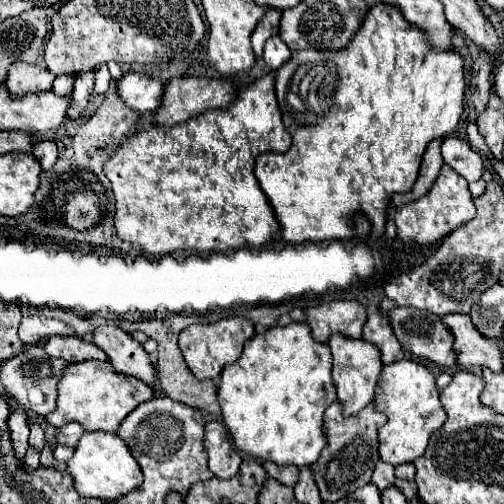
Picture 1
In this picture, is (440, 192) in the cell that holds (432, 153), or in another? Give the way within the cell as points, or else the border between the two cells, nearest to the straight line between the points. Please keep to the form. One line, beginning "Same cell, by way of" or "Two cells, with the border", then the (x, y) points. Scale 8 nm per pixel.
Two cells, with the border (393, 209), (424, 197), (437, 180), (443, 163)

